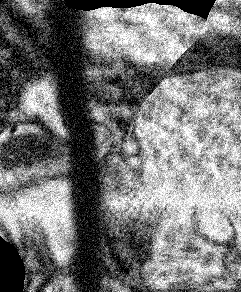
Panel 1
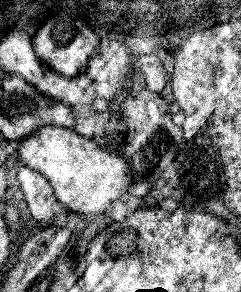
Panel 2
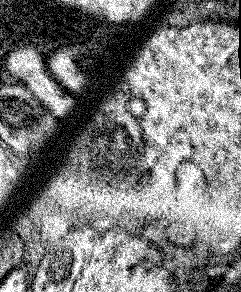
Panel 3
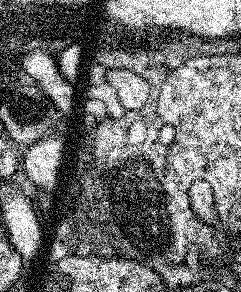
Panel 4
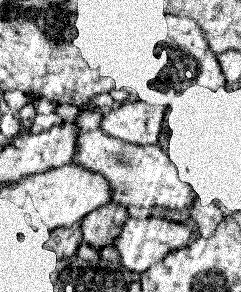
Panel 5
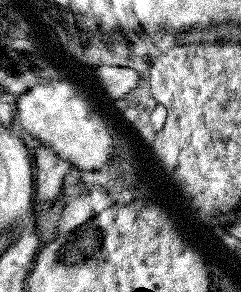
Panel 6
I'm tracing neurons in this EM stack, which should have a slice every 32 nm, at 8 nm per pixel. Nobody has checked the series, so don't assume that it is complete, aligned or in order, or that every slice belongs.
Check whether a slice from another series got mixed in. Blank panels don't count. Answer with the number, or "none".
5

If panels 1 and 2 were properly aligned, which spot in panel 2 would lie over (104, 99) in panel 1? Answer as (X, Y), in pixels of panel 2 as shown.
(148, 31)

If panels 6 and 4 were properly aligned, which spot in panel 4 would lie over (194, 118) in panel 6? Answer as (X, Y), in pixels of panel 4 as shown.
(217, 125)

